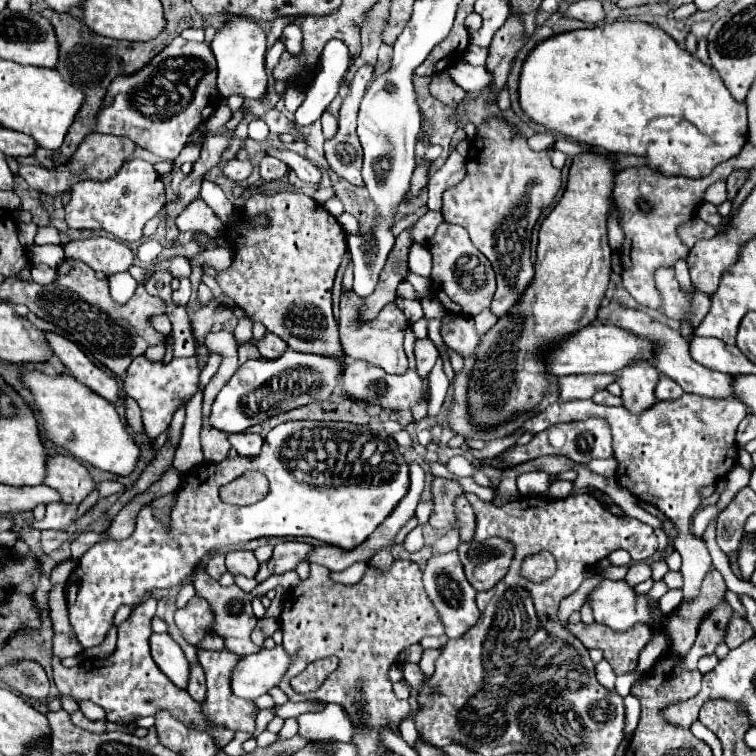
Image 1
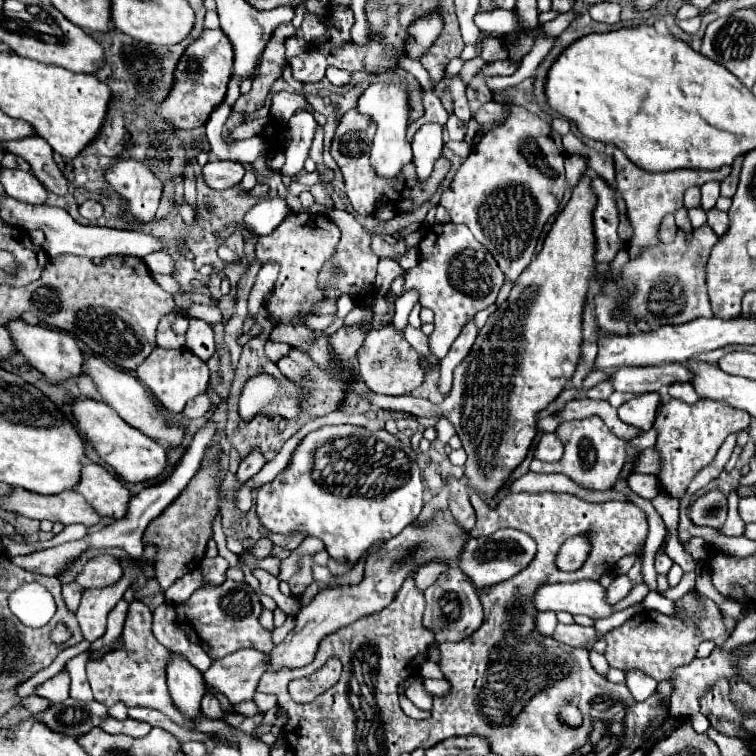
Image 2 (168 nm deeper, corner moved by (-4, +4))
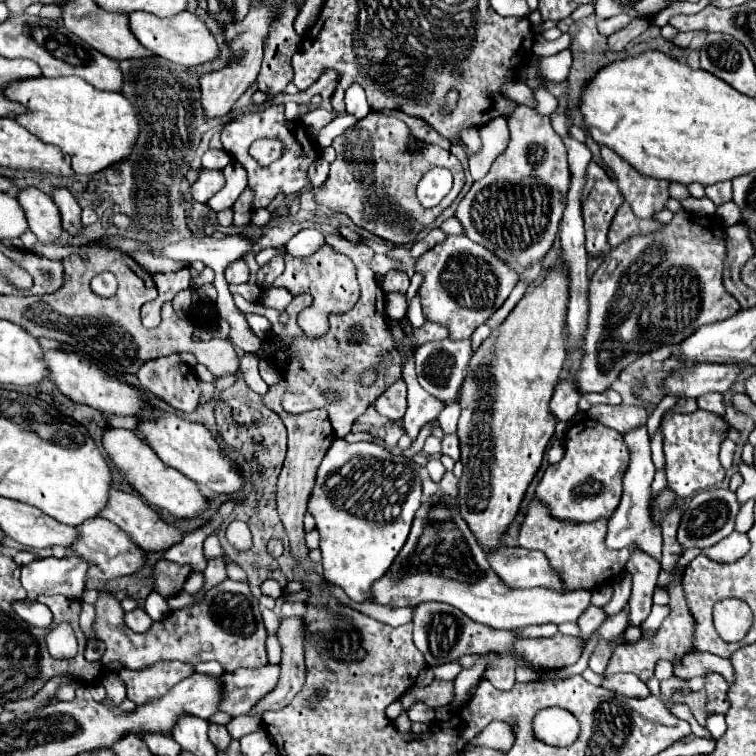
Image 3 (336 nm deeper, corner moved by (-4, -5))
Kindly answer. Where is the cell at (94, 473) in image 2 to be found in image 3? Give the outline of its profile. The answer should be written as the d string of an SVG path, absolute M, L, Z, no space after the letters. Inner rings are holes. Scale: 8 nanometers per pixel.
M109 489L109 501L107 507L99 513L101 517L107 517L109 521L113 521L115 525L119 525L129 539L143 551L161 551L161 549L169 549L173 543L179 541L181 533L167 525L147 503L143 503L143 499L139 495L133 493L125 493L121 489Z

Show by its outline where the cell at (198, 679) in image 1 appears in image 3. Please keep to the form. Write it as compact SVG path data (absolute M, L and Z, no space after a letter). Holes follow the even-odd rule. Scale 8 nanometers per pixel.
M209 723L209 739L217 749L227 749L231 735L227 731L225 725L217 725L217 723Z

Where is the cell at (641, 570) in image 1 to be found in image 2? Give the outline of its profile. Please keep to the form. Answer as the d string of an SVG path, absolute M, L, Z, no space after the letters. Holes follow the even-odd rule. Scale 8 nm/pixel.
M623 574L623 576L617 576L611 586L607 588L607 602L611 604L617 604L619 600L623 600L627 594L631 592L631 582L629 578Z

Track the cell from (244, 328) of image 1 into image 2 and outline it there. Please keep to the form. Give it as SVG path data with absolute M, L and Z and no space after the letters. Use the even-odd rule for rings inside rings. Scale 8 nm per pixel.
M263 262L261 264L261 270L255 276L255 284L253 284L251 296L249 296L249 312L251 314L257 314L257 310L263 304L267 292L273 288L273 284L277 280L277 272L279 272L277 262Z

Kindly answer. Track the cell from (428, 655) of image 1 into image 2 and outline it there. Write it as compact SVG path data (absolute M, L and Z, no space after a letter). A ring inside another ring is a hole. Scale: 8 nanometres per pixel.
M425 680L425 690L435 696L445 696L449 692L449 682L447 680Z

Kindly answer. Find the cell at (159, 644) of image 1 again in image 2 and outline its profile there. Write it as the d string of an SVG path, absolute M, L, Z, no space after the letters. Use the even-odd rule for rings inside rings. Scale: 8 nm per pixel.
M173 654L173 660L167 666L167 684L175 708L185 714L189 722L195 722L201 714L201 698L205 694L205 682L197 668L187 660Z

